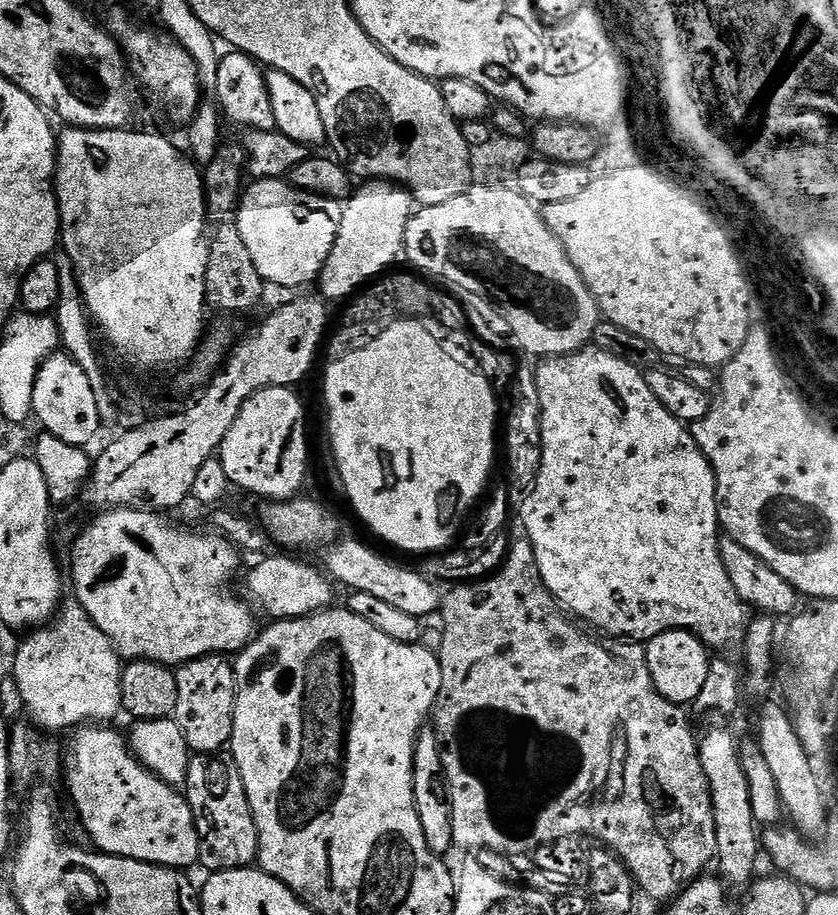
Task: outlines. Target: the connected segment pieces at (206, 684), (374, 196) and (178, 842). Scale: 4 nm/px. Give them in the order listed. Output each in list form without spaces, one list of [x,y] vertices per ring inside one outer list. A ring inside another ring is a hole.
[[[227,655],[187,660],[175,669],[178,698],[174,719],[196,754],[220,754],[231,745],[236,705],[236,670]]]
[[[369,179],[361,184],[364,185],[360,189],[357,187],[343,201],[338,238],[318,277],[318,285],[324,291],[323,299],[328,302],[340,300],[343,296],[351,297],[357,290],[387,273],[391,269],[388,267],[396,259],[401,259],[404,250],[406,226],[414,211],[412,193],[387,180]]]
[[[80,726],[71,733],[72,741],[68,744],[68,764],[66,760],[66,776],[68,772],[68,796],[72,799],[72,804],[76,807],[76,812],[80,815],[80,824],[88,831],[88,836],[93,840],[95,847],[101,852],[106,852],[110,856],[121,856],[131,860],[141,860],[147,864],[160,864],[164,868],[179,868],[189,870],[196,868],[200,863],[200,839],[198,830],[194,826],[194,814],[188,805],[188,797],[183,791],[177,790],[173,785],[161,780],[159,776],[154,775],[149,768],[145,768],[139,760],[136,759],[132,749],[128,746],[125,733],[115,732],[112,726]]]

